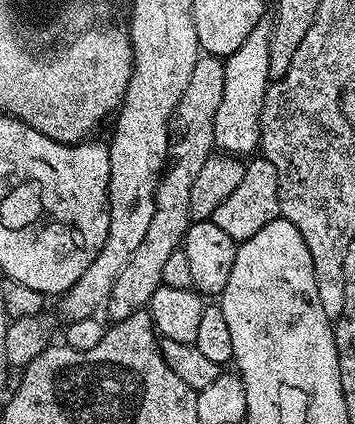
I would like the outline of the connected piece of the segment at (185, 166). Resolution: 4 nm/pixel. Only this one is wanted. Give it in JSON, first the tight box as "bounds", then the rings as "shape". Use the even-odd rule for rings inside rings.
{"bounds":[105,56,225,320],"shape":[[[201,56],[197,60],[197,68],[193,68],[193,77],[189,80],[181,100],[177,100],[177,108],[173,112],[167,132],[167,152],[170,165],[163,171],[159,187],[155,193],[153,221],[145,232],[137,252],[129,256],[129,264],[121,276],[117,276],[117,284],[113,284],[113,292],[105,307],[105,314],[111,320],[128,318],[133,312],[144,309],[150,303],[153,292],[163,285],[161,271],[174,250],[180,249],[183,238],[193,221],[189,212],[189,192],[193,188],[193,180],[201,173],[201,164],[209,160],[216,149],[213,136],[213,116],[217,116],[217,104],[221,104],[221,91],[225,89],[224,59],[214,56]]]}

